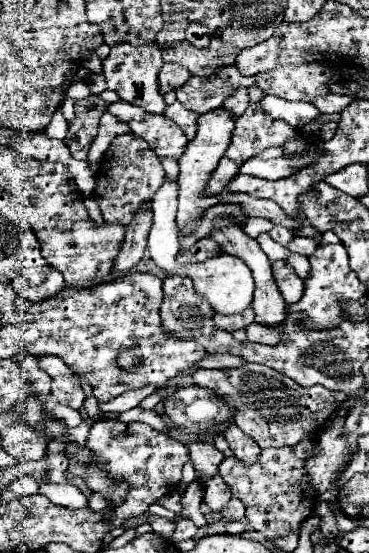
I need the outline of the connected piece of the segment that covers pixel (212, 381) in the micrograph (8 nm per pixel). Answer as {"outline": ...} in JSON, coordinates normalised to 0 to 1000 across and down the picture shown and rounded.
{"outline":[[[656,658],[650,665],[607,669],[542,665],[520,676],[520,684],[537,698],[569,702],[585,716],[612,723],[623,741],[634,741],[634,763],[705,810],[797,807],[829,785],[862,785],[938,723],[938,712],[927,709],[905,709],[878,698],[824,702],[791,684],[710,658]]]}

